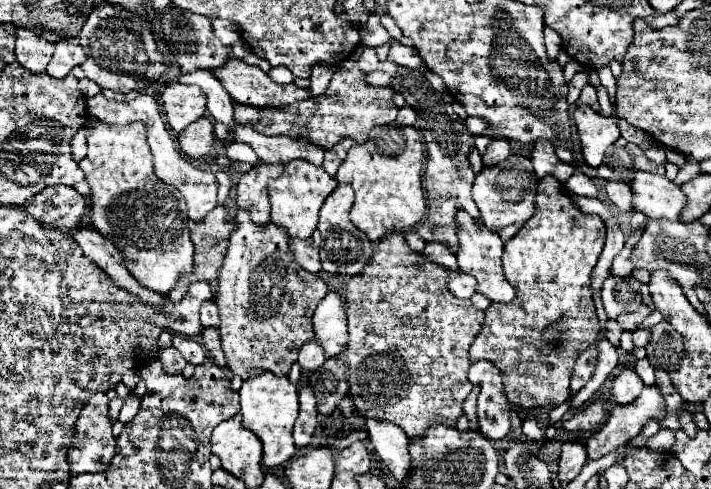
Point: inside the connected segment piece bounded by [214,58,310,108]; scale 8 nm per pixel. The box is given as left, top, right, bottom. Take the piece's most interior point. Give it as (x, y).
(247, 84)

